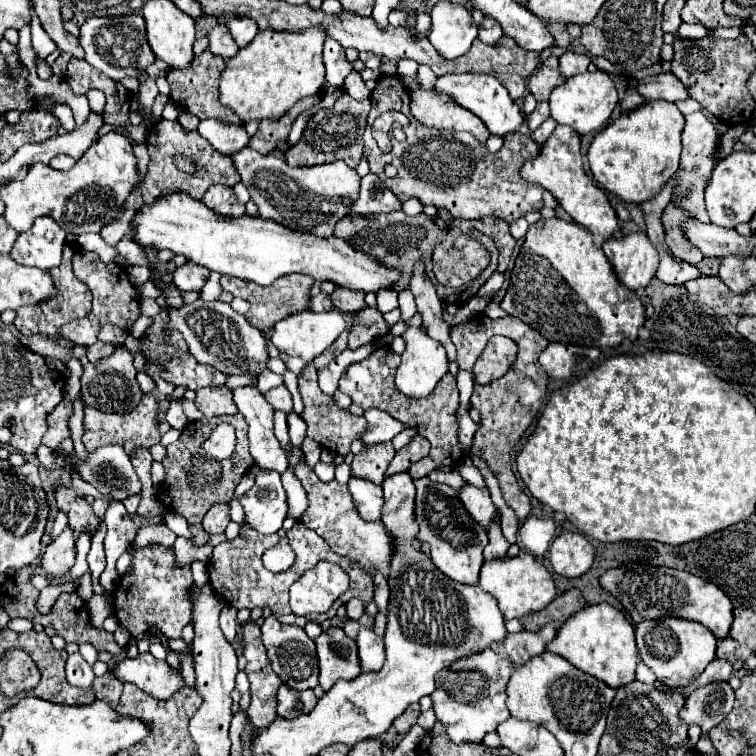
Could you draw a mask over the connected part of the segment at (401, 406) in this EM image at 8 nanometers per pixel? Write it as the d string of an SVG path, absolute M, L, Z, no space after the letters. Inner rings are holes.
M389 345L379 347L365 361L353 363L345 369L345 373L341 375L341 381L339 381L339 391L349 395L353 399L353 403L361 405L363 409L375 407L381 411L389 411L395 419L399 419L407 427L413 427L413 425L419 427L419 435L423 435L431 443L431 453L425 459L417 461L413 467L409 467L409 475L413 479L427 477L433 469L437 469L441 465L457 467L463 453L457 443L457 427L459 425L455 419L455 409L459 407L459 391L455 385L455 377L451 377L447 372L447 375L441 379L441 383L437 383L437 387L433 389L433 393L429 397L413 399L413 397L401 395L401 391L397 391L397 387L393 383L397 363L399 363L399 355Z

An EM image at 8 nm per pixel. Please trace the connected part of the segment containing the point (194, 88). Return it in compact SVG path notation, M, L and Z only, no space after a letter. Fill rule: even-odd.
M205 49L201 55L195 57L193 65L189 69L171 69L167 75L167 81L171 85L171 99L185 111L197 115L199 119L217 119L223 123L241 123L239 117L223 107L219 103L219 73L225 69L225 61L219 55L213 55L209 49Z

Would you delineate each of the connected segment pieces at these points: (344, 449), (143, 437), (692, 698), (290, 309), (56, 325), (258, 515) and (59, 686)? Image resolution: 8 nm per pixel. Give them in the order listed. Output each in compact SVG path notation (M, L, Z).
M313 363L309 367L305 367L303 375L299 377L299 391L305 403L305 411L303 411L303 419L307 423L307 437L315 439L321 447L325 447L327 451L331 451L333 455L347 455L351 449L351 443L355 439L359 439L365 431L367 431L367 423L363 417L355 417L349 411L337 407L337 403L333 401L331 395L321 393L319 383L317 383L317 369L313 367Z
M143 395L141 403L125 413L125 415L117 415L117 413L103 413L97 411L93 407L85 407L85 419L83 419L83 427L85 427L85 435L83 435L83 445L89 453L93 453L97 447L105 447L105 445L119 445L125 449L127 455L131 455L137 447L151 447L155 443L161 441L161 433L159 433L159 423L157 423L157 413L159 413L159 401L151 395Z
M709 683L699 691L693 691L687 697L685 707L681 709L681 721L687 725L701 727L701 739L697 741L695 749L703 755L715 755L715 747L709 739L709 731L729 715L733 709L733 689L729 683Z
M223 275L221 277L221 287L223 291L233 293L235 297L247 299L251 303L251 309L247 311L247 321L257 327L259 331L269 331L273 327L273 323L277 323L281 317L289 315L289 313L299 313L309 309L311 305L311 287L313 287L313 279L309 279L307 275L285 275L281 279L277 279L273 285L257 285L257 283L249 283L245 279L233 279L231 275Z
M65 245L63 249L63 263L55 269L51 269L51 277L53 277L53 283L57 287L57 295L45 303L39 303L37 307L23 307L17 311L17 317L13 321L13 325L19 329L21 335L25 337L33 337L33 335L45 335L49 341L53 343L59 343L61 341L61 327L73 319L81 319L85 317L89 311L91 311L91 291L87 289L87 285L83 281L79 281L75 275L73 275L73 269L71 269L71 257L73 257L73 249L69 245Z
M251 467L251 471L255 473L255 485L241 497L247 523L259 533L277 533L289 509L281 475L277 471L257 471L257 467Z
M29 631L29 651L31 659L41 671L41 683L35 687L35 695L47 699L51 703L61 705L85 705L93 703L95 695L91 689L79 689L69 685L65 677L65 661L67 651L57 651L51 645L51 637L47 633Z

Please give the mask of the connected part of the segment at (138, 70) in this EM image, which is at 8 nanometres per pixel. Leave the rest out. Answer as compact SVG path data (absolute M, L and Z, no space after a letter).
M137 13L117 17L89 17L81 25L79 45L85 51L85 61L113 81L121 81L125 77L139 79L145 69L157 59L145 39L145 19L141 19L141 15Z

